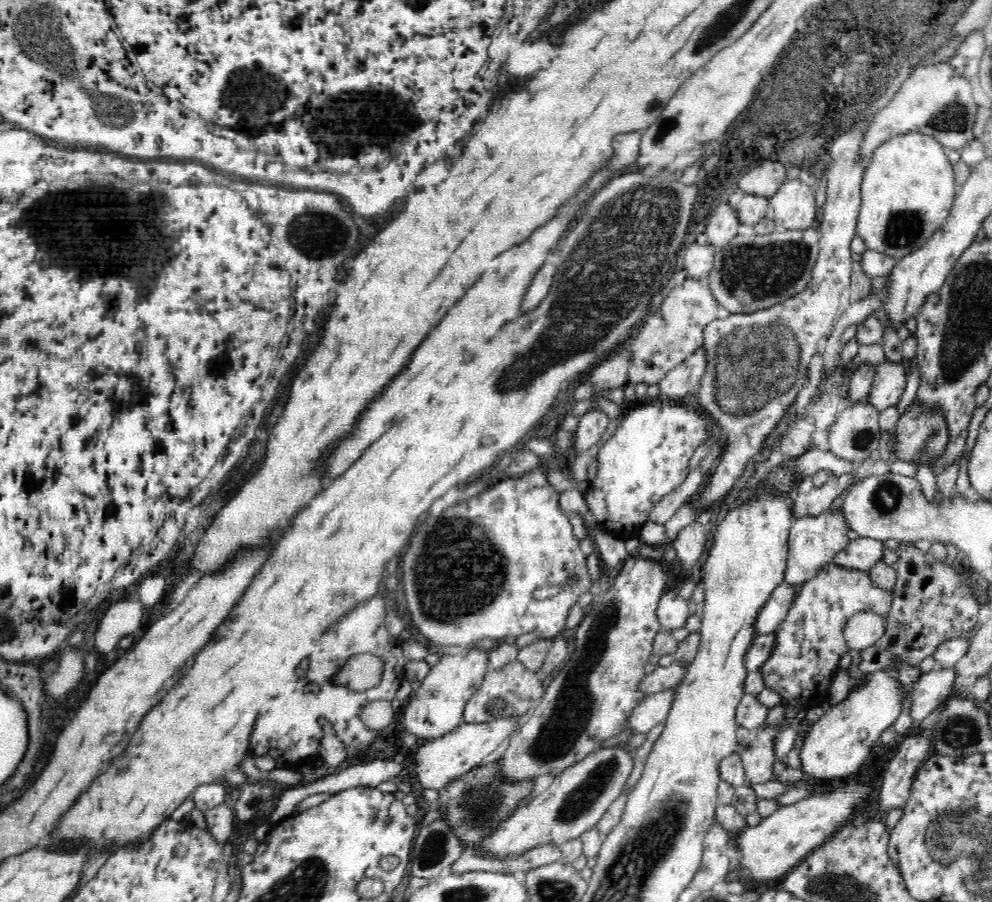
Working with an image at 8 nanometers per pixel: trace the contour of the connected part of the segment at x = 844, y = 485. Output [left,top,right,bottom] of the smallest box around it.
[790,473,854,520]

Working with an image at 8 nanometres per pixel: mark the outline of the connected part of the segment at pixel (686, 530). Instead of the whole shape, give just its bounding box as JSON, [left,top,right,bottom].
[673,518,707,573]

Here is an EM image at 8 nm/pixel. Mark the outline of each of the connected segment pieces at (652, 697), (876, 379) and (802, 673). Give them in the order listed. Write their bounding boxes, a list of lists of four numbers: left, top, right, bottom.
[[626,687,674,735],[868,361,906,412],[762,564,892,708]]

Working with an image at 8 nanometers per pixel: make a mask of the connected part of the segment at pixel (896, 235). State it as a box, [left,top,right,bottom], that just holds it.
[856,133,958,260]

